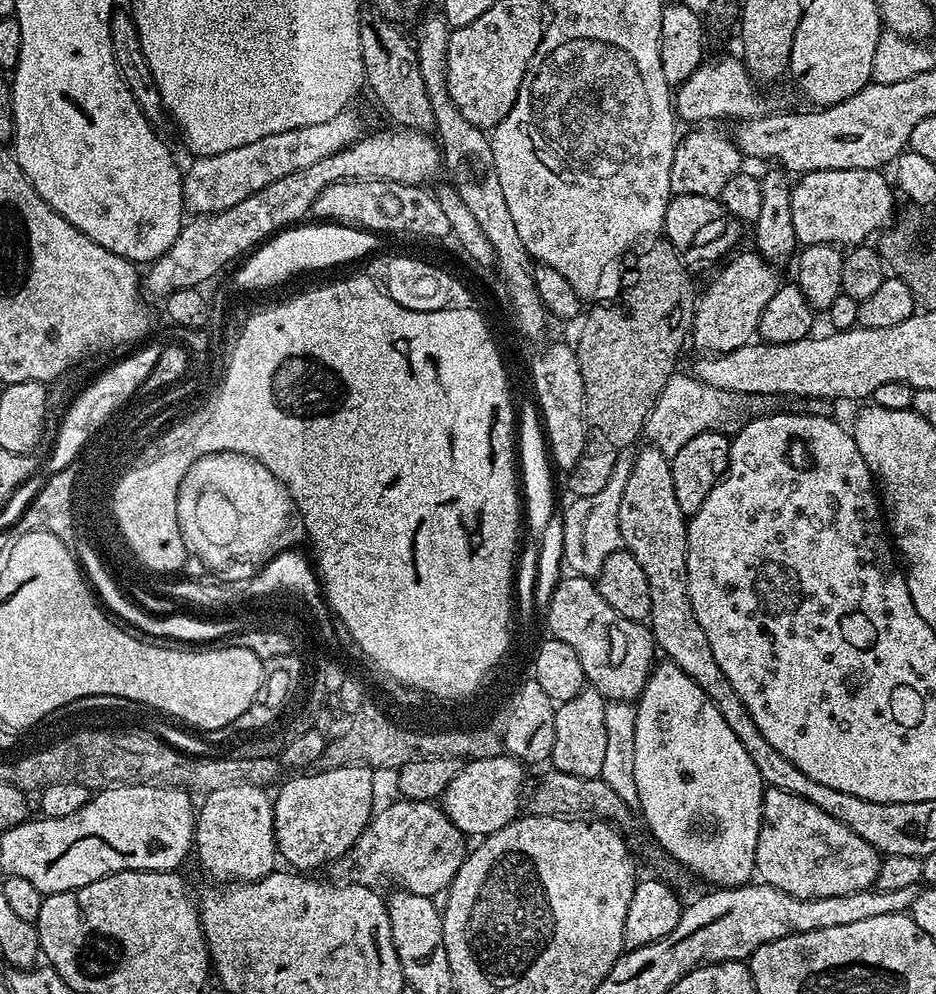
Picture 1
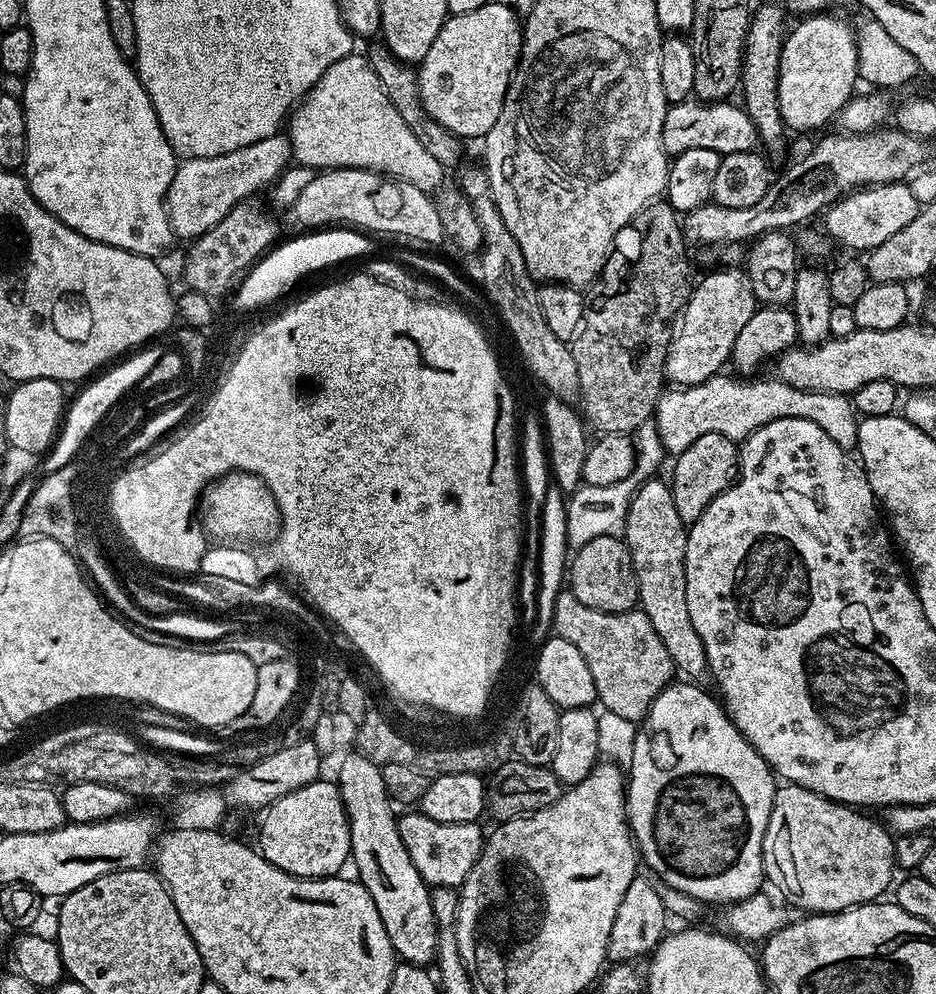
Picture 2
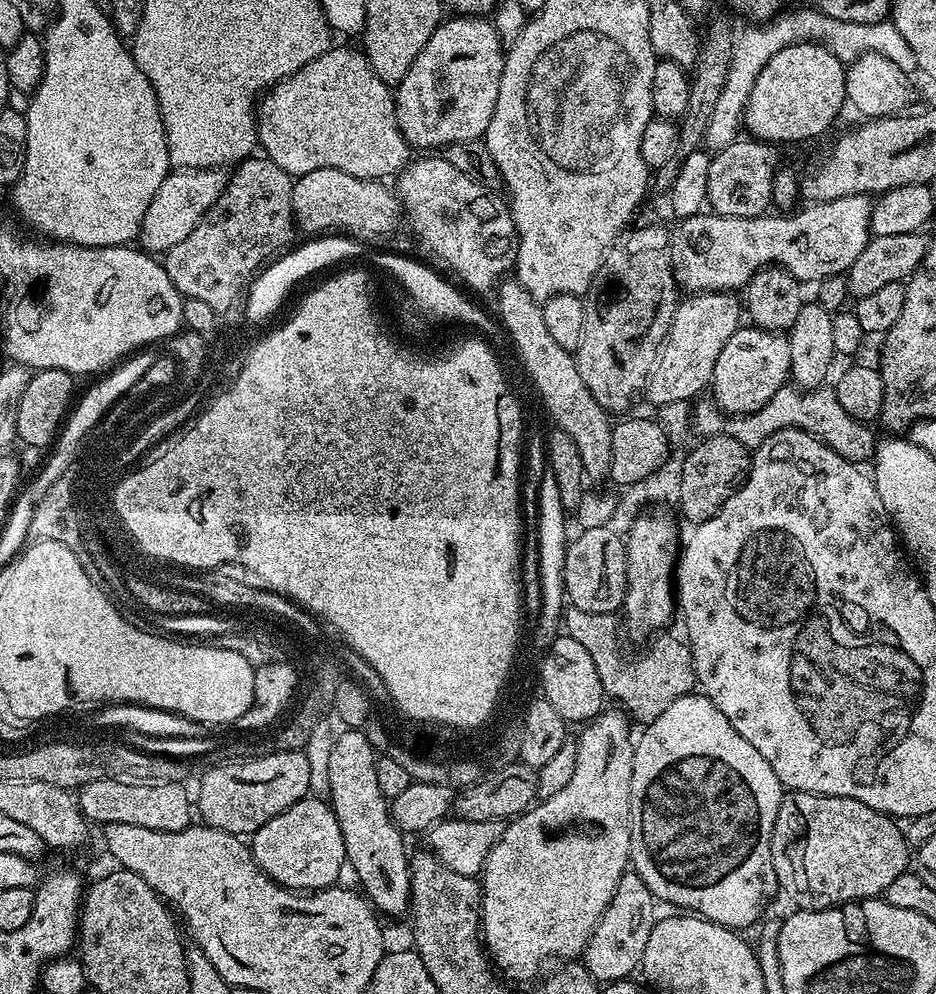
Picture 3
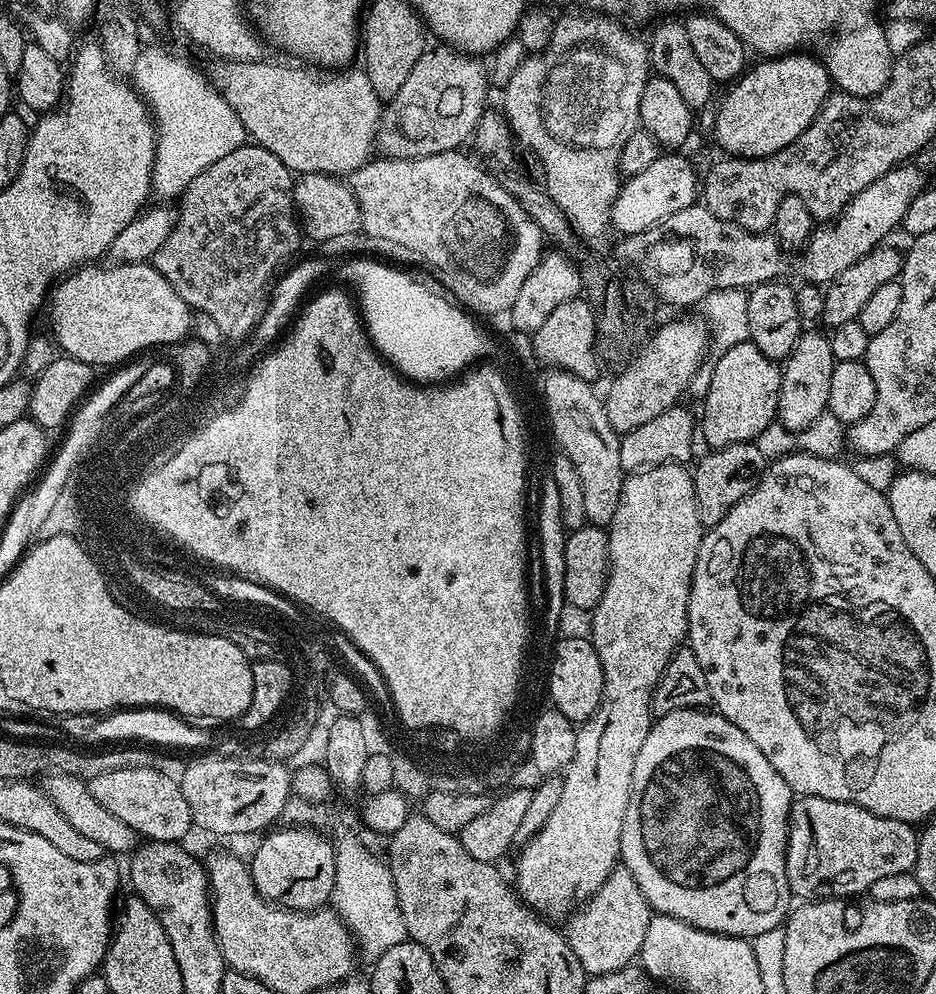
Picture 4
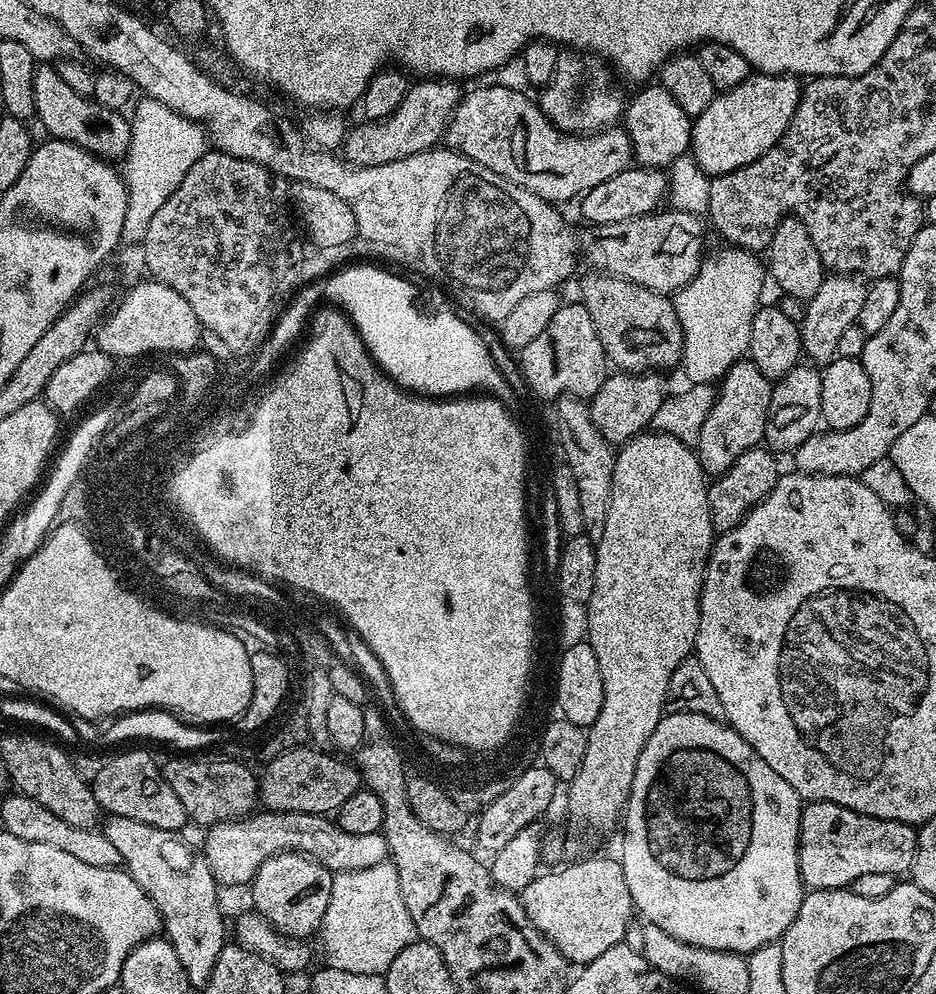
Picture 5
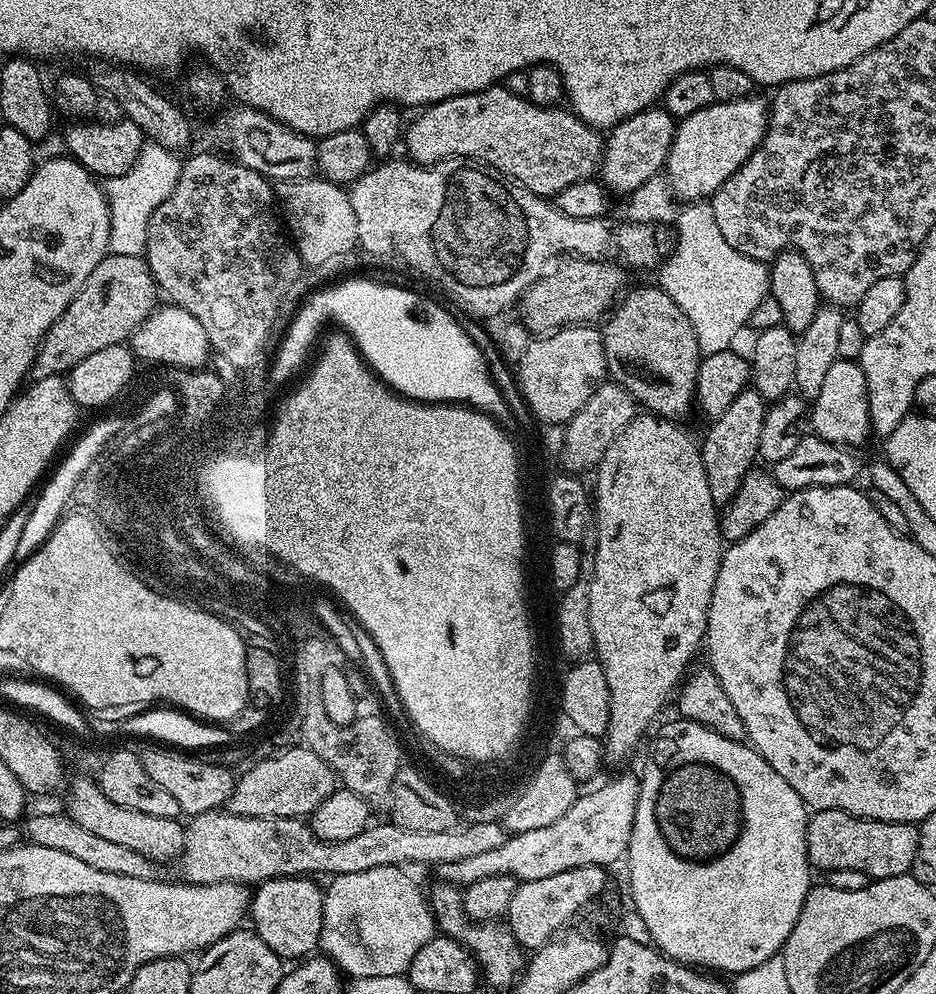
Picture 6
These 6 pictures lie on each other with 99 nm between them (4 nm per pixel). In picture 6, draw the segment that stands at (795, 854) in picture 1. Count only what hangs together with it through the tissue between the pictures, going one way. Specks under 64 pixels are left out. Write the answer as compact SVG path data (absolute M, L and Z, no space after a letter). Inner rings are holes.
M842 810L813 811L808 817L808 863L813 869L821 868L824 874L834 870L858 870L872 880L902 876L912 871L912 863L918 854L919 837L920 830L915 824L867 820Z

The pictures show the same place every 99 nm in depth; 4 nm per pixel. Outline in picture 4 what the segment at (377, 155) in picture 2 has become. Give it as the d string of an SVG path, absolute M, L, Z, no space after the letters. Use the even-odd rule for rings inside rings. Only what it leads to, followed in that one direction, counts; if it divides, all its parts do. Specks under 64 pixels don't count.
M220 58L210 71L212 87L226 98L230 110L238 114L245 133L270 150L270 154L294 174L327 172L340 178L367 164L374 152L382 111L382 102L378 94L374 94L367 74L356 66L347 70L325 70L319 66L291 68L288 64L267 64L266 61L264 58L251 61Z

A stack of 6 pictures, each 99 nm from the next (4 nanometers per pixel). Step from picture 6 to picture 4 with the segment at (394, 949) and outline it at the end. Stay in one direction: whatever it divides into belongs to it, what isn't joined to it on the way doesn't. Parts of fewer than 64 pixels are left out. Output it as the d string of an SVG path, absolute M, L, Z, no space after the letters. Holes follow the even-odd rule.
M331 801L315 805L303 803L299 805L295 821L307 827L321 826L334 841L336 869L334 870L331 907L340 917L341 922L348 927L348 931L352 933L357 949L363 955L365 952L369 958L375 958L386 950L390 950L390 946L406 939L404 919L400 913L392 881L392 869L383 859L378 860L364 846L358 834L362 830L359 813L336 803Z

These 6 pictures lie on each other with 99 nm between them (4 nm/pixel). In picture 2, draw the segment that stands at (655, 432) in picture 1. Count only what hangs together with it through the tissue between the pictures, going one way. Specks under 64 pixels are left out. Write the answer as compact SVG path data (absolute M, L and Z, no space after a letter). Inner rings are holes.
M717 374L697 384L672 386L661 395L656 404L654 425L666 451L678 454L686 450L690 442L702 438L702 434L722 434L742 442L754 434L754 430L766 426L766 422L774 422L778 418L806 418L806 422L822 426L822 430L826 430L826 434L830 434L838 446L846 450L855 449L860 420L845 393L798 390L779 378L756 380L760 378L740 379L735 375L724 375Z

